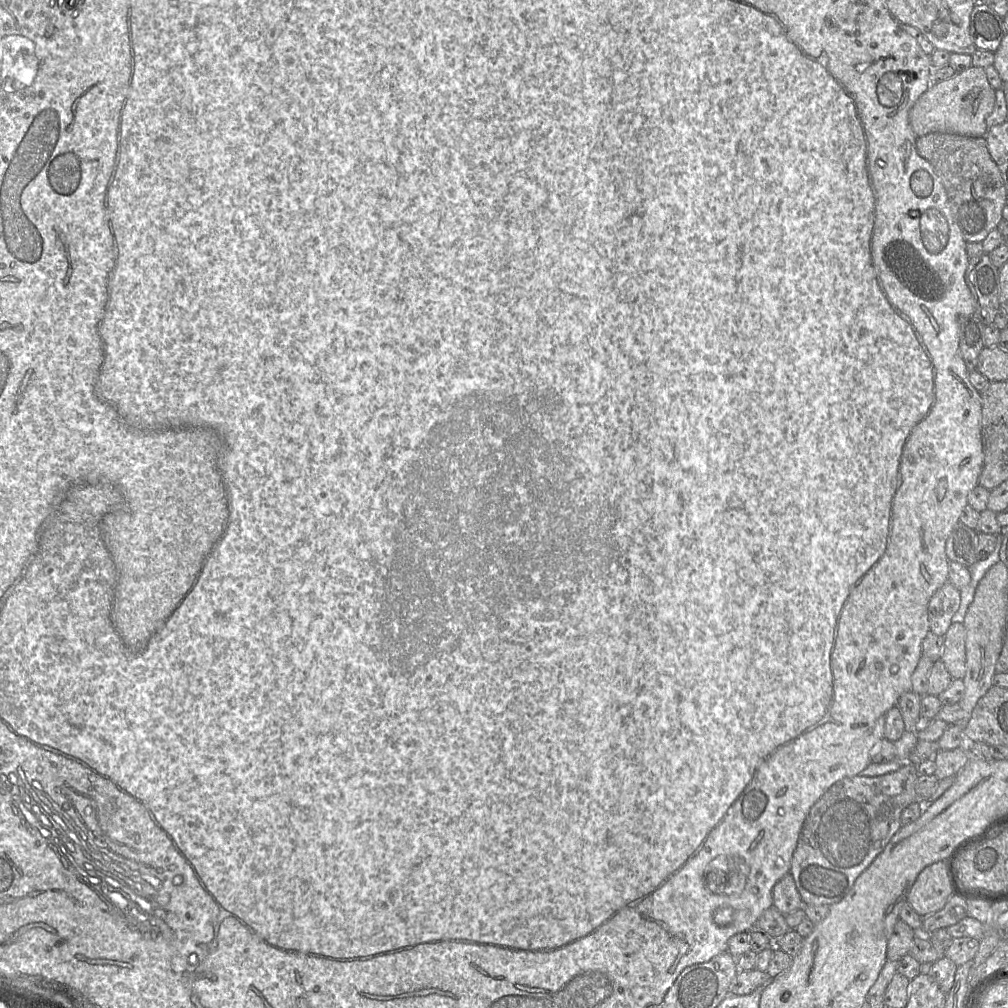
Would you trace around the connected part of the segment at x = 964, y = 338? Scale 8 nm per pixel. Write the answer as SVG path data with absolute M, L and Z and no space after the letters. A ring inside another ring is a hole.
M976 312L960 319L960 355L968 371L977 370L978 357L985 347L985 327Z

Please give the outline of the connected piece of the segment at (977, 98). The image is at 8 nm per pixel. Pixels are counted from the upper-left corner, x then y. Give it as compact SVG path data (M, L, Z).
M971 66L944 81L933 81L909 111L909 123L915 135L930 133L959 134L961 136L985 137L987 119L995 106L995 89L988 82L985 68Z

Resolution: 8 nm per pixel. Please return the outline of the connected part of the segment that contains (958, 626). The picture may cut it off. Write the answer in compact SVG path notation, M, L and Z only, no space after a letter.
M952 623L944 635L945 646L940 660L953 679L963 679L966 673L966 630L963 623Z

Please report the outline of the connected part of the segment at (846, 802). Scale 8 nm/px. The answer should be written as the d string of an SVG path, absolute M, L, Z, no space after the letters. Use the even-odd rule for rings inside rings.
M902 763L900 769L881 776L856 775L833 784L811 807L791 859L789 873L803 906L838 903L858 876L884 850L901 828L901 813L916 801L917 765Z

